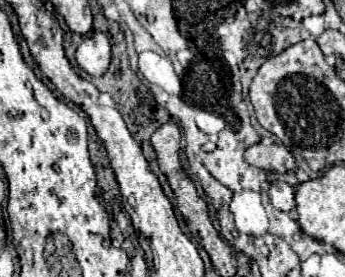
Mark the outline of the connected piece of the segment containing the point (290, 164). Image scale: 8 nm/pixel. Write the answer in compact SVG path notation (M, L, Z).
M264 139L258 145L252 145L244 153L244 159L248 161L248 165L264 171L272 171L272 173L296 171L296 159L292 157L292 153L284 145L278 145L270 139Z

